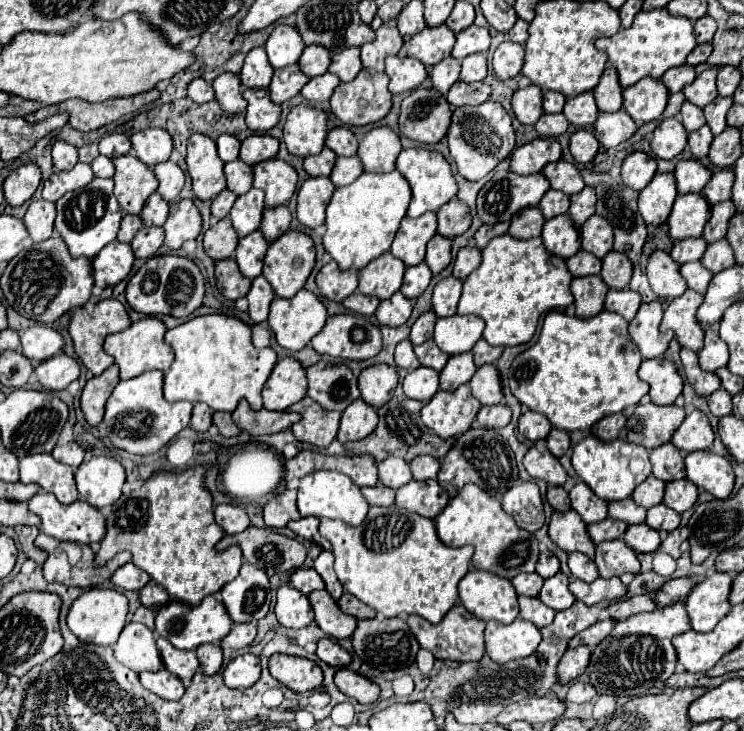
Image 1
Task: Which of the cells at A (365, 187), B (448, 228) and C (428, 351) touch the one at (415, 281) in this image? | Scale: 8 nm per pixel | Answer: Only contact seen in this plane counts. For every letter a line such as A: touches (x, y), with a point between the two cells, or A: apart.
A: apart
B: apart
C: apart

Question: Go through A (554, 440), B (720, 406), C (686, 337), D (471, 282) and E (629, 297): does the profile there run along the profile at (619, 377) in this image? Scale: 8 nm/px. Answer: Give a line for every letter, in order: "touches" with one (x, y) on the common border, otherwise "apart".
A: touches (561, 429)
B: apart
C: apart
D: touches (556, 310)
E: touches (616, 313)

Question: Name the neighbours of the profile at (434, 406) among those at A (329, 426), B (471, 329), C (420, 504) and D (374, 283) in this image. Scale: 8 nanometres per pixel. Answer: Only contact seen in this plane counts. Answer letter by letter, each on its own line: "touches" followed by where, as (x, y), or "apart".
A: apart
B: apart
C: apart
D: apart

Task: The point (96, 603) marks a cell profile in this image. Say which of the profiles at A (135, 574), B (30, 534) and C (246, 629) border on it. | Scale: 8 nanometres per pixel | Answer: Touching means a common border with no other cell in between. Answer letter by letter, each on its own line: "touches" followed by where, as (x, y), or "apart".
A: touches (115, 587)
B: apart
C: apart

